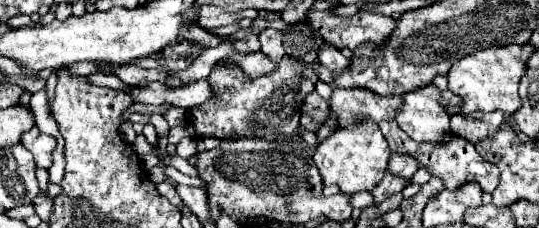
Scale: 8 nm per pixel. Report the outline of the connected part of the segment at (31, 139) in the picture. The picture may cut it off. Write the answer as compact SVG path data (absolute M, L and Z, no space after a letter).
M33 126L29 132L23 134L21 144L31 150L35 164L41 168L49 168L53 166L53 150L57 148L57 140L49 134L43 134L37 130L37 126Z

